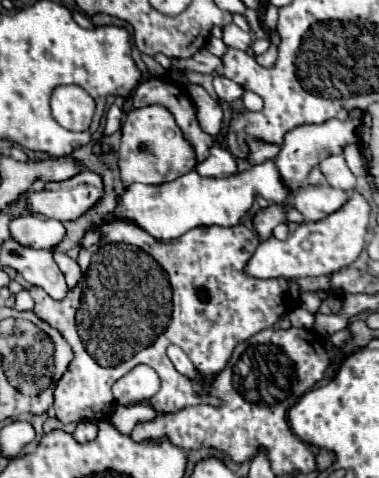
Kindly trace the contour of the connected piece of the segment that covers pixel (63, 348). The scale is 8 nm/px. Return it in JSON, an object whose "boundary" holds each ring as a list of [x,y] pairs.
{"boundary":[[[28,311],[28,318],[53,340],[55,348],[54,360],[56,364],[53,380],[59,380],[66,372],[69,363],[73,359],[73,352],[61,334],[49,324],[38,318],[33,311]]]}

